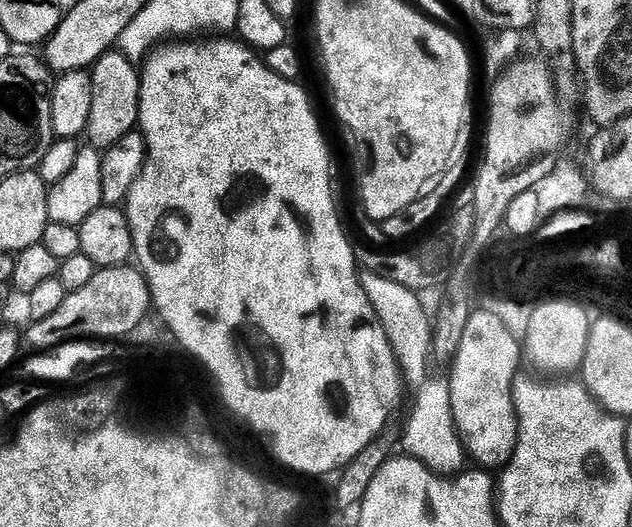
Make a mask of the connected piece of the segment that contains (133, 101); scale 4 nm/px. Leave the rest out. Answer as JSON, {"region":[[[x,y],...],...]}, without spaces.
{"region":[[[112,50],[98,60],[91,70],[94,86],[93,105],[85,133],[88,145],[104,152],[112,148],[125,134],[134,131],[139,120],[140,82],[138,67],[118,50]]]}

